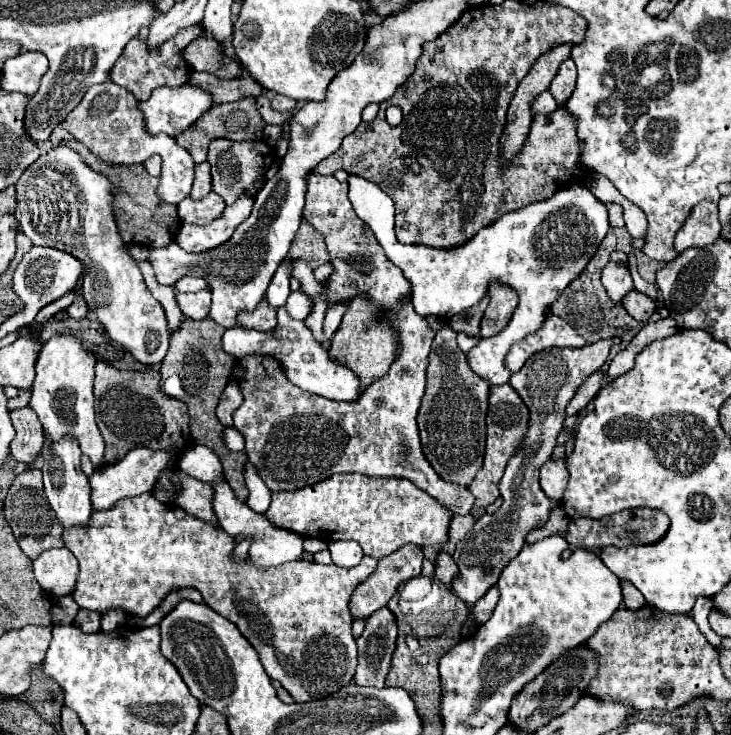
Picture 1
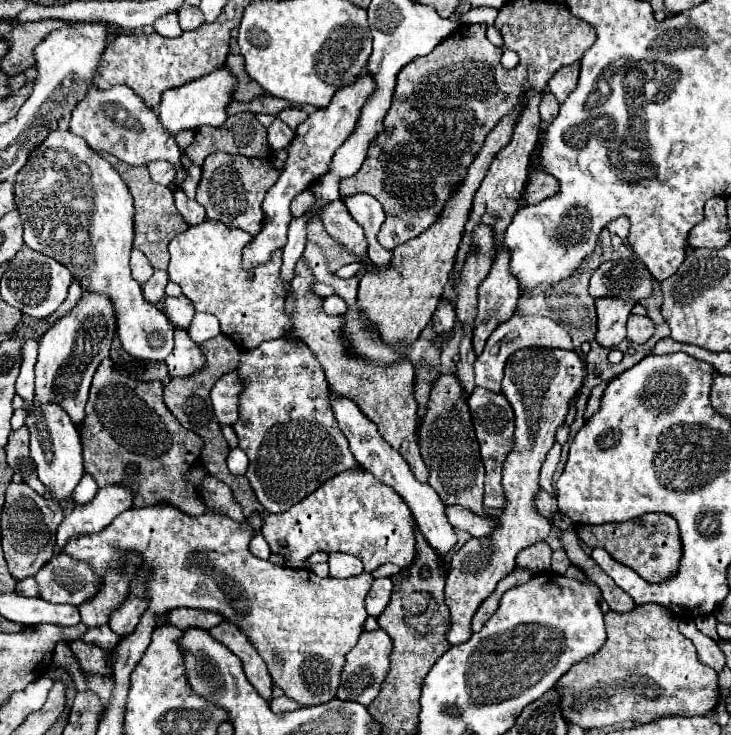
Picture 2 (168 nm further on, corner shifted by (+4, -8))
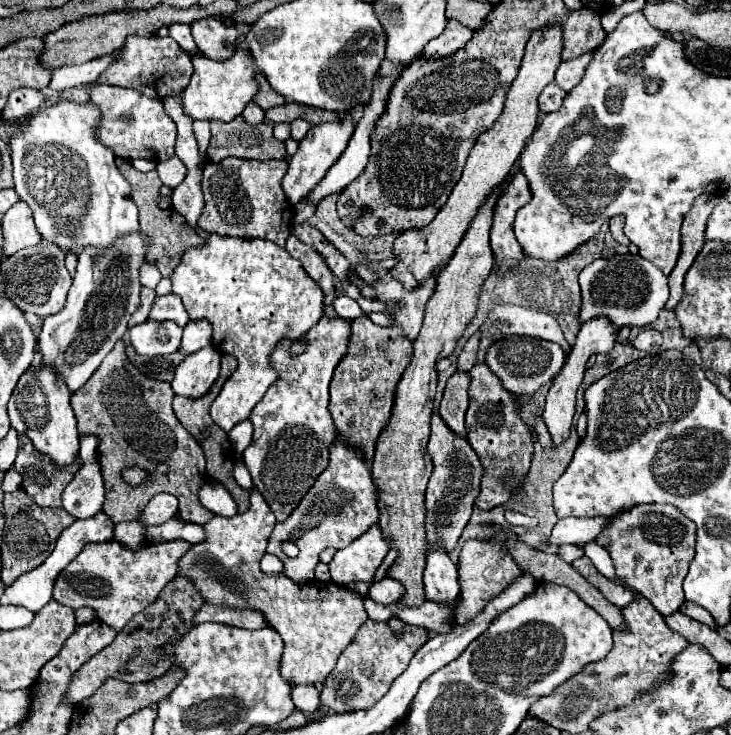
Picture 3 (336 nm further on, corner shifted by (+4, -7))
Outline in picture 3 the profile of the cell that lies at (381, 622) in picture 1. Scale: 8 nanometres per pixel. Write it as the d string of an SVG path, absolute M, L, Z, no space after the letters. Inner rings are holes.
M367 619L353 641L339 655L335 669L325 677L321 687L321 705L333 713L351 713L371 709L391 687L391 683L407 669L413 655L429 641L429 631L423 627L405 627L403 633L393 633L387 623Z

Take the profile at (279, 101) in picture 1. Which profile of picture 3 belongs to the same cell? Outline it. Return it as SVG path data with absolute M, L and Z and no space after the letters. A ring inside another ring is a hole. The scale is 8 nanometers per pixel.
M295 119L295 121L291 123L291 137L293 137L295 141L301 141L301 139L307 135L307 131L309 131L309 123L307 123L307 121Z

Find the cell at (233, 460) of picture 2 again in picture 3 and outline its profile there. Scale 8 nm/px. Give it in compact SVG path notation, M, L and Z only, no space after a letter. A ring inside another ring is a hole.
M237 461L237 463L235 463L235 471L233 471L233 477L235 477L235 481L241 485L241 489L249 491L249 489L253 487L251 475L249 475L247 467L245 467L245 465L241 465L241 461Z

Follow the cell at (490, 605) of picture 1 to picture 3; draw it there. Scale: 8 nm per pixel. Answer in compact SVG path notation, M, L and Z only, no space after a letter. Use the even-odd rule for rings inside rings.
M469 539L462 546L461 555L459 555L459 573L460 595L455 607L457 613L457 625L471 621L477 613L481 613L481 609L485 609L485 605L497 595L501 593L501 589L505 589L505 585L509 585L509 581L513 581L515 577L519 577L521 569L519 565L513 561L507 545L499 543L499 541L489 541L489 539Z

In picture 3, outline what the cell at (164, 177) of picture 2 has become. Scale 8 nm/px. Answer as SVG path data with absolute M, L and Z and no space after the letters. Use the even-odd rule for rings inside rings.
M171 157L167 161L157 163L157 173L159 173L159 179L163 181L163 185L167 185L167 187L173 189L173 187L177 187L185 179L187 167L183 165L181 159Z

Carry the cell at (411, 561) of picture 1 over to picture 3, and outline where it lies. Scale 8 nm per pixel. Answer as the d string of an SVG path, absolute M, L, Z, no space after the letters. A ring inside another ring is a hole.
M385 577L383 581L371 585L369 595L373 597L373 601L377 601L381 605L387 605L387 603L391 605L391 603L397 603L405 595L405 587L399 581Z

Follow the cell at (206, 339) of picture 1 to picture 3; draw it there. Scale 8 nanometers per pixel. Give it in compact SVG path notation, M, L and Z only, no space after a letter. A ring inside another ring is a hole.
M223 355L223 357L221 357L221 373L219 373L219 379L213 383L213 389L211 389L205 397L197 399L197 401L189 401L187 397L175 397L175 399L173 399L173 411L175 411L177 419L181 421L181 425L183 425L183 427L185 427L185 429L187 429L187 431L199 441L199 445L203 447L203 451L205 451L205 459L207 459L207 475L209 475L211 479L219 481L219 483L231 493L231 497L235 499L235 503L237 503L237 511L239 511L239 513L245 513L247 507L249 507L249 491L243 491L243 489L237 485L237 481L233 479L235 453L233 453L231 441L229 441L227 433L221 431L221 427L217 427L217 425L213 423L213 419L209 417L209 407L211 407L213 399L219 395L219 391L221 391L225 379L229 379L231 373L233 373L235 369L237 369L237 361L235 361L235 357Z

